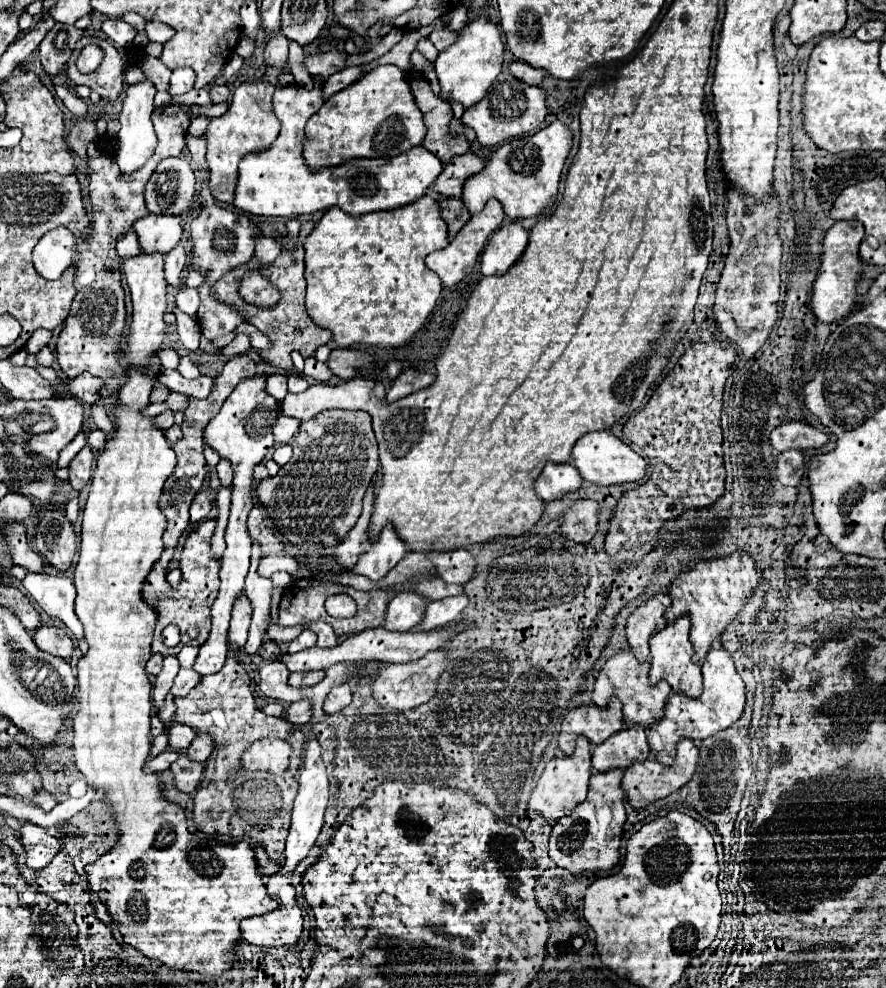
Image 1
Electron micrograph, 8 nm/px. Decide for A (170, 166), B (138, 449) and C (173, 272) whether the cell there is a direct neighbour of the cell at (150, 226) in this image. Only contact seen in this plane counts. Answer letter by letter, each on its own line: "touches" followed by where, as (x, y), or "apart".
A: touches (164, 215)
B: touches (153, 252)
C: touches (172, 248)

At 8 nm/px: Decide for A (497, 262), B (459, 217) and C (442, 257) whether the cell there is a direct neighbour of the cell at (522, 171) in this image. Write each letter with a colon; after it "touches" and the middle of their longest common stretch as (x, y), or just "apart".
A: touches (514, 220)
B: touches (465, 206)
C: touches (498, 201)

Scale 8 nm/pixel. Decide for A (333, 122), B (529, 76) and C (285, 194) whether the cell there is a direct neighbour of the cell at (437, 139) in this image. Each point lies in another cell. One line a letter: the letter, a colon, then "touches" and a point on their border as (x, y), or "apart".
A: touches (419, 110)
B: apart
C: touches (433, 153)

